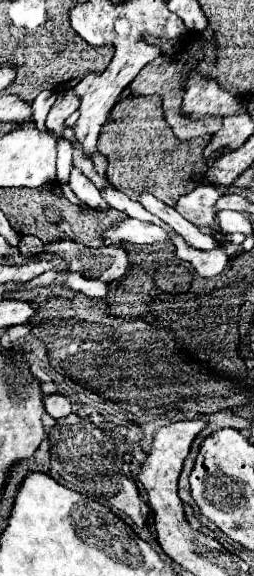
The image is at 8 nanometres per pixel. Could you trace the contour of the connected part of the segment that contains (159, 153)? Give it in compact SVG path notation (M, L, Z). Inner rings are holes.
M128 96L116 102L112 116L114 122L106 122L100 134L98 152L108 158L106 178L116 190L124 192L130 200L138 200L140 194L148 192L164 204L174 206L182 194L190 192L196 186L190 182L190 176L206 170L202 150L208 144L210 136L180 142L164 120L160 96Z

